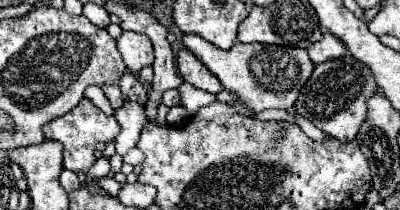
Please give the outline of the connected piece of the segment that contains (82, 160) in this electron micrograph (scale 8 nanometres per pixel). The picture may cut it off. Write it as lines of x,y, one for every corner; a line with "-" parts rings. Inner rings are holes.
82,99
72,111
68,111
66,115
52,119
50,123
46,123
44,127
44,137
46,139
54,139
60,141
64,145
64,169
70,169
74,173
88,173
92,169
92,165
96,163
96,145
100,141
112,141
116,139
116,135
120,133
120,125
116,121
114,115
106,115
102,109
98,109
90,99

